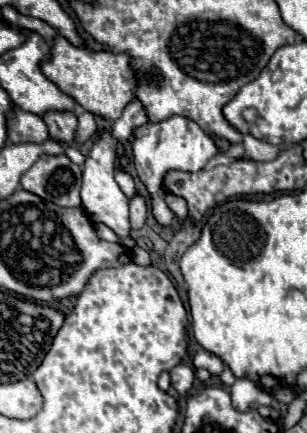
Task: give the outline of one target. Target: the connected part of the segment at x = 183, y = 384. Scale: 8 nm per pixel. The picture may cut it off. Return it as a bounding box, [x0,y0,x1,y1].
[170,363,194,397]

